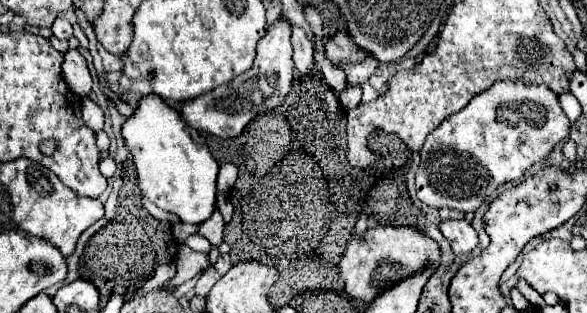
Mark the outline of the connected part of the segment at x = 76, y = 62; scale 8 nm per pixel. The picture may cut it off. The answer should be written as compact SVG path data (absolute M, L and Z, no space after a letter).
M68 50L62 62L62 76L72 92L88 96L92 90L92 76L86 66L86 58L78 50Z

